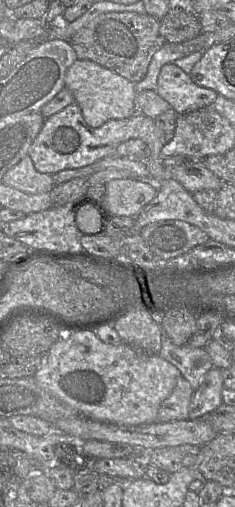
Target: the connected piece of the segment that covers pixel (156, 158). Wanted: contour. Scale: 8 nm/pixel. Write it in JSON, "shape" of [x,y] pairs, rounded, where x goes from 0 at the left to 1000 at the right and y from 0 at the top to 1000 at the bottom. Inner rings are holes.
{"shape":[[[298,205],[268,217],[191,235],[187,245],[132,284],[119,306],[166,341],[234,343],[281,333],[323,333],[383,325],[455,308],[485,308],[498,290],[553,274],[596,274],[626,286],[617,323],[660,363],[694,357],[711,347],[711,333],[694,321],[685,302],[702,286],[702,262],[668,249],[660,237],[579,221],[528,235],[481,235],[417,252],[379,250],[340,211]]]}

